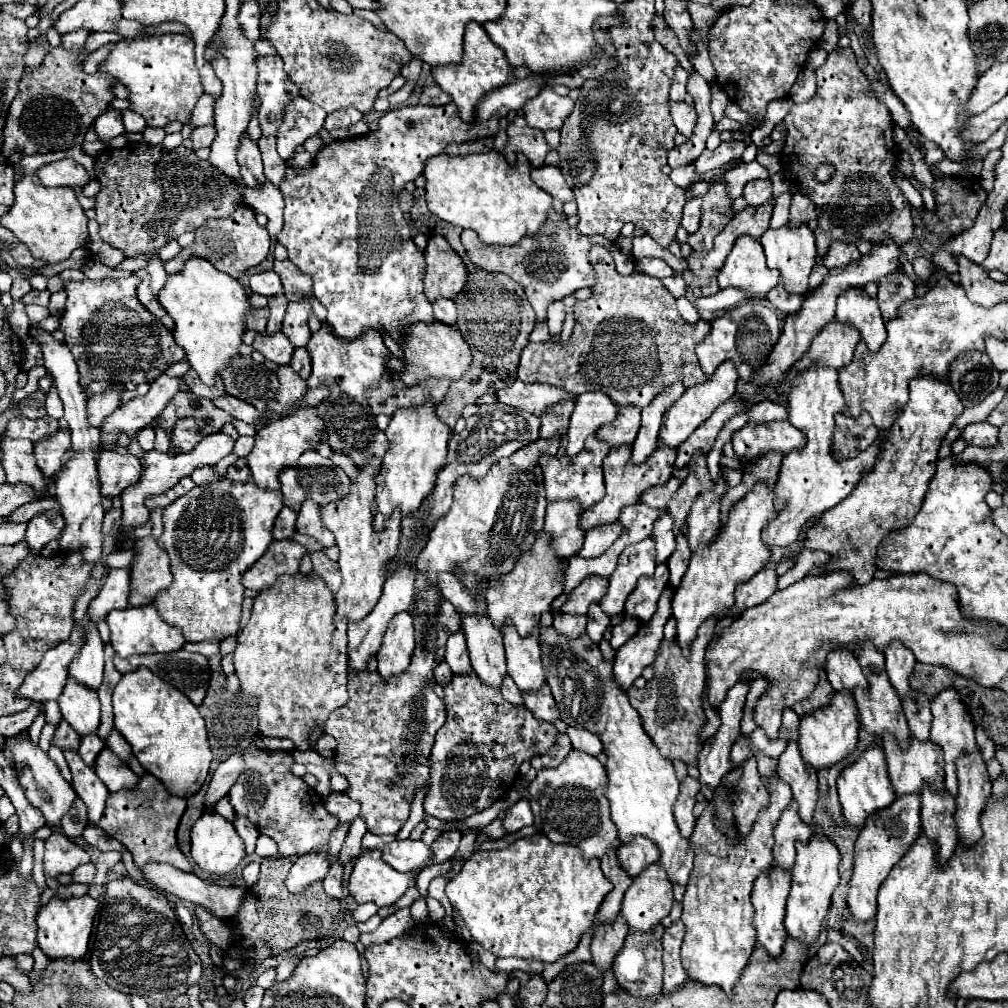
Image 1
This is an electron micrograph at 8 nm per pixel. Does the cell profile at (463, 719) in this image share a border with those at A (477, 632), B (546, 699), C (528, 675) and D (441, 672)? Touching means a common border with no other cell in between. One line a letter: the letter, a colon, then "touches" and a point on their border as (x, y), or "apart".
A: touches (483, 680)
B: touches (535, 716)
C: apart
D: touches (449, 680)

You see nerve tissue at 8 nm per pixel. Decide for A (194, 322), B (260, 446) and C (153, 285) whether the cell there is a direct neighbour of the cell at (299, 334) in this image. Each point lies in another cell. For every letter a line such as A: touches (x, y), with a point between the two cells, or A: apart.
A: apart
B: apart
C: apart

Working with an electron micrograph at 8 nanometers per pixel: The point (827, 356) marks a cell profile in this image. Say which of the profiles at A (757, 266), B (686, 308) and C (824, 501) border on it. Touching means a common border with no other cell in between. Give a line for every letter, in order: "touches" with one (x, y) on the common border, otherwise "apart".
A: apart
B: apart
C: touches (818, 365)

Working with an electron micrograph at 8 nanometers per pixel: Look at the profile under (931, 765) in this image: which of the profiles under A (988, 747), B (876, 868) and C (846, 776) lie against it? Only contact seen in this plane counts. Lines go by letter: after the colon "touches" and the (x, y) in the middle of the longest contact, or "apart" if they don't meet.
A: apart
B: touches (907, 793)
C: touches (887, 768)

